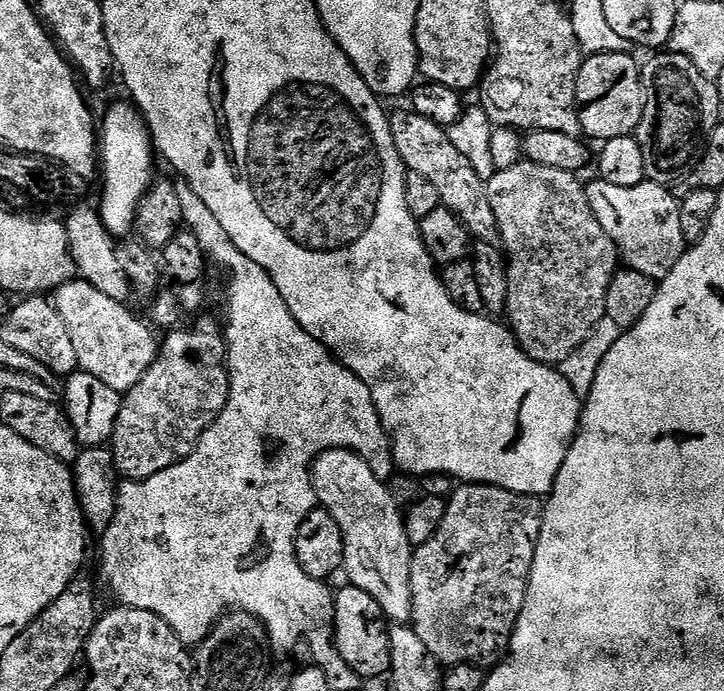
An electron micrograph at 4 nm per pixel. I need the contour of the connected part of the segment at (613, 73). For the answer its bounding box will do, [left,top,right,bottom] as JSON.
[575,50,644,138]

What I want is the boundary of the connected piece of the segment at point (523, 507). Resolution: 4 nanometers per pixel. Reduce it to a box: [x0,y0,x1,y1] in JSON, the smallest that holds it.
[410,482,544,666]

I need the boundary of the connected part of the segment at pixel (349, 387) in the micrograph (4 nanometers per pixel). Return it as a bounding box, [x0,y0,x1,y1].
[106,187,394,652]

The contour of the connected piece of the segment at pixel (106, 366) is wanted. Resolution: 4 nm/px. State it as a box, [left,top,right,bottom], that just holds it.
[59,279,157,394]

